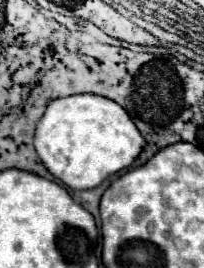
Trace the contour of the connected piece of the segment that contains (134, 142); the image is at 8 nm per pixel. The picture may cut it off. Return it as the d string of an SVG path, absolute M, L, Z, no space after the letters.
M95 94L53 100L35 130L35 150L43 166L71 190L99 186L111 174L129 168L145 142L129 114L115 102Z

